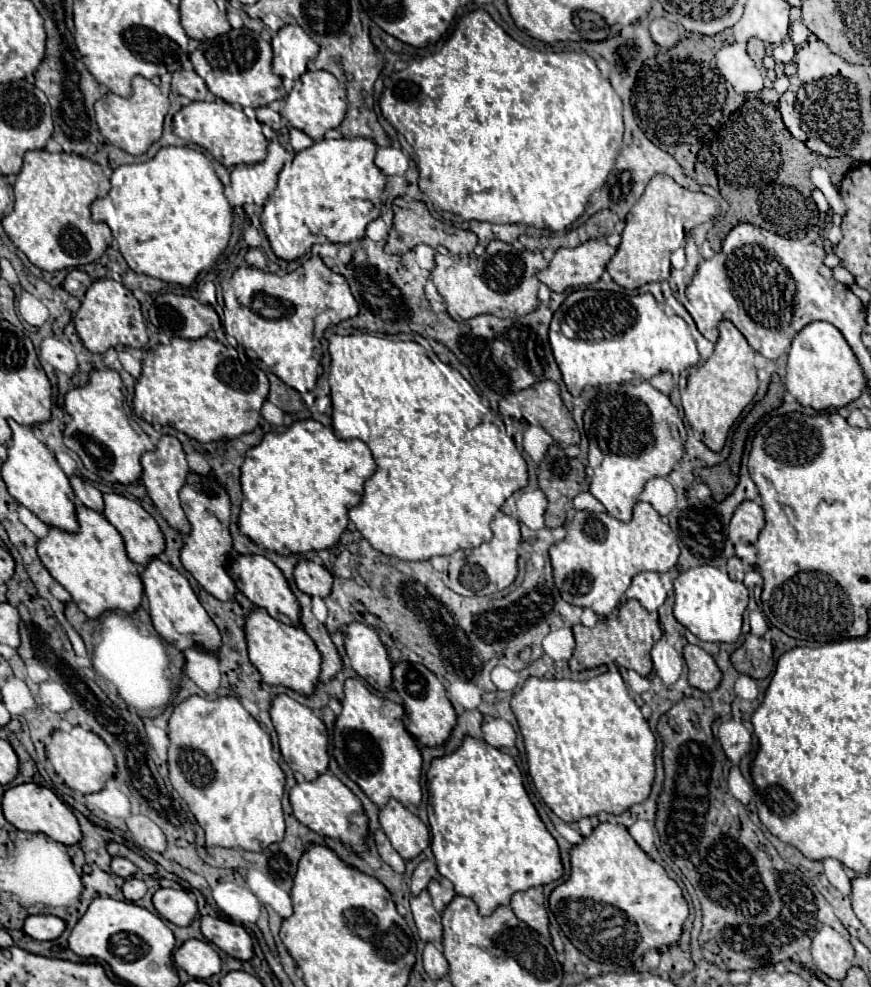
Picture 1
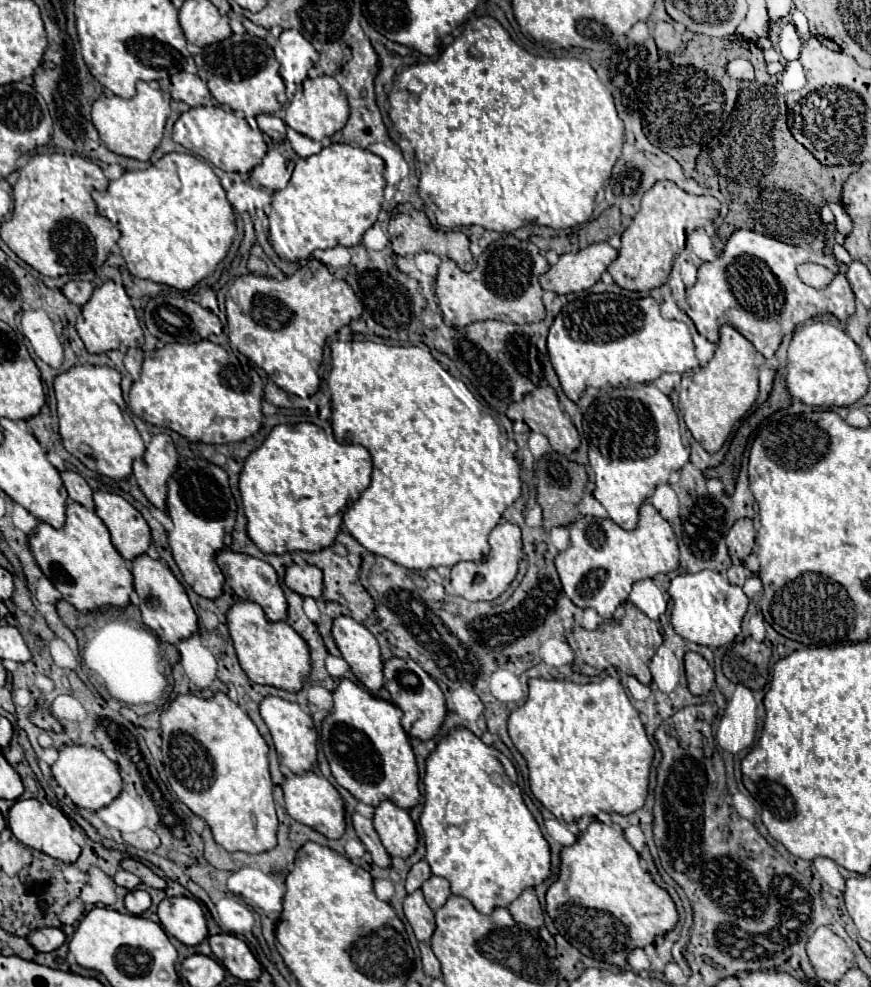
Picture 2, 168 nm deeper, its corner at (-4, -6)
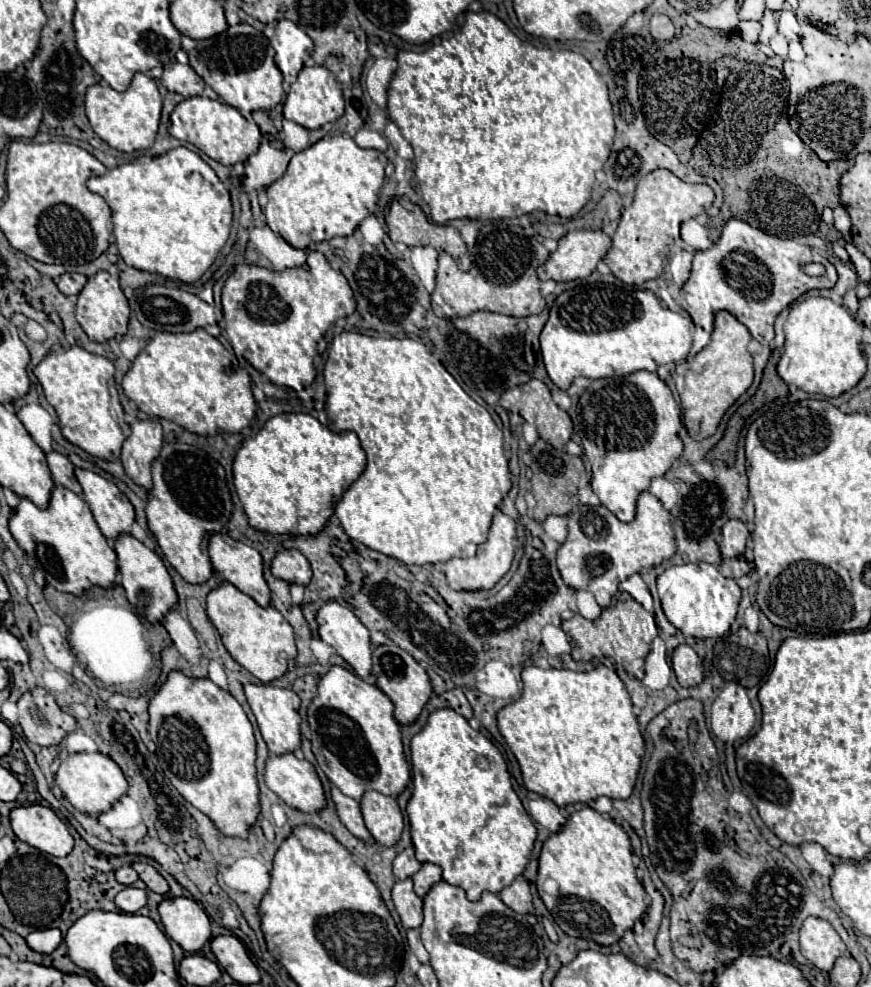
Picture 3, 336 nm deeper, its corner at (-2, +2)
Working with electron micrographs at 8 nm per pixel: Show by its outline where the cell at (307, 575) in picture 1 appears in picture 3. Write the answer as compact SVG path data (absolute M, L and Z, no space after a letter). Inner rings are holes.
M284 549L272 559L272 575L278 579L284 579L288 583L308 585L312 579L310 563L298 549Z

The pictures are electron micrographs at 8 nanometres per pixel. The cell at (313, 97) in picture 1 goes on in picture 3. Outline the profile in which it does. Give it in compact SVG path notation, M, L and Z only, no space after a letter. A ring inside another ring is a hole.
M320 65L304 67L288 91L288 97L284 101L284 117L306 129L318 129L326 123L334 123L342 113L344 113L344 97L334 73Z

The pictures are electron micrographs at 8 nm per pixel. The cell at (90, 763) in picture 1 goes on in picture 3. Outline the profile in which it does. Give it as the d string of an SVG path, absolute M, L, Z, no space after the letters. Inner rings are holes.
M68 753L58 771L54 783L60 787L64 797L82 813L88 815L98 815L108 811L126 791L128 791L128 781L122 773L122 769L102 753Z

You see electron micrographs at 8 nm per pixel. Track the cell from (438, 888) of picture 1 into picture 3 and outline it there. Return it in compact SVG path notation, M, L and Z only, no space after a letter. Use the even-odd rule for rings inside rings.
M424 863L422 869L412 875L412 881L414 881L414 891L416 891L416 895L418 895L418 897L424 897L434 883L442 881L442 869L440 869L438 865Z

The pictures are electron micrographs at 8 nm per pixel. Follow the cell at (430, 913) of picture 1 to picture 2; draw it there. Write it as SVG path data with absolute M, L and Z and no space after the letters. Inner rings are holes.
M420 889L406 895L406 899L404 899L404 915L406 915L408 923L412 925L414 935L416 935L418 941L428 941L432 937L432 931L436 927L434 913L426 905Z

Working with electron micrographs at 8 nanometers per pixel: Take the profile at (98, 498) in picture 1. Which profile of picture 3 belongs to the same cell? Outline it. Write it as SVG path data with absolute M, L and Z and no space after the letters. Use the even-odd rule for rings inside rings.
M56 451L48 453L46 459L48 459L48 467L50 467L50 473L52 473L54 483L56 483L56 485L60 483L62 487L74 491L76 495L82 495L82 487L80 487L80 483L76 481L74 465L70 463L70 459L64 457L62 453L56 453Z

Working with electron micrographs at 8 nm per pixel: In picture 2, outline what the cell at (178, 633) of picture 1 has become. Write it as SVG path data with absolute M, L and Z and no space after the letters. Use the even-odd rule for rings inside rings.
M146 553L132 559L134 589L140 597L140 613L146 627L150 627L162 641L178 643L180 639L192 637L198 631L198 617L190 605L190 599L182 583L172 575L172 571L160 559L152 559Z

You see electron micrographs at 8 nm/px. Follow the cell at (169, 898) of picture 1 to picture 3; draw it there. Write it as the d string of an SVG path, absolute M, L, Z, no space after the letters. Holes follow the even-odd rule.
M166 897L158 913L168 937L184 951L196 953L210 939L210 919L204 909L188 897Z

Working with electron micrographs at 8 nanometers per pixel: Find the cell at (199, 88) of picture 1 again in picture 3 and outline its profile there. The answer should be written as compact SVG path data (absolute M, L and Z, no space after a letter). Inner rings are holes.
M168 63L164 67L162 83L166 85L168 91L180 93L184 97L194 97L204 93L202 77L190 65L182 65L182 63Z

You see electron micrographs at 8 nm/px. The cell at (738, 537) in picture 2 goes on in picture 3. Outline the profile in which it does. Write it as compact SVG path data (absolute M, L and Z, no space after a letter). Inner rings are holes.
M730 519L722 527L722 557L740 557L748 539L748 527L740 519Z

